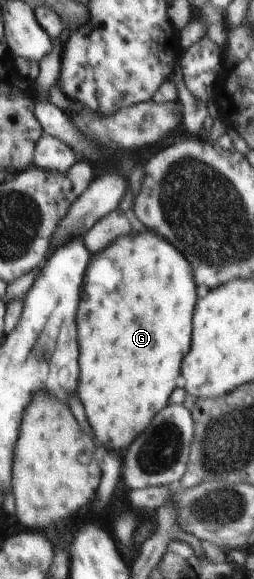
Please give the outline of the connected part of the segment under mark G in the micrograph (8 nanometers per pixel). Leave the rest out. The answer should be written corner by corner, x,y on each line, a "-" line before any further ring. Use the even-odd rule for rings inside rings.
145,230
141,234
129,234
129,236
119,236
109,250
105,248
99,254
91,256
87,274
85,274
85,286
81,290
81,302
79,302
79,310
77,310
77,328
79,328
79,368
81,368
81,378
79,378
79,398
85,406
85,414
89,420
89,426
93,430
93,434
97,436
97,440
103,442
103,446
107,446
111,452
123,452
126,448
139,436
147,430
149,422
153,420
153,416
167,404
169,394
175,390
177,386
177,378
179,378
179,368
181,362
185,358
185,354
189,352
189,344
191,344
191,314
195,308
195,300
197,300
197,288
195,288
195,280
193,280
193,268
191,264
185,260
185,256
169,242
165,242
165,238

